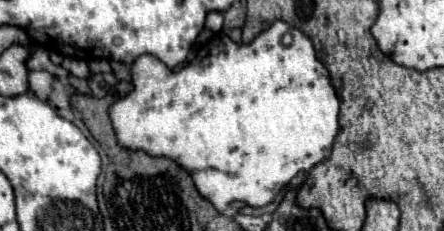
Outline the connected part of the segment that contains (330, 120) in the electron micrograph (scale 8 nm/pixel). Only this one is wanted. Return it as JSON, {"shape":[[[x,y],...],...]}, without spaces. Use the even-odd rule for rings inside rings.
{"shape":[[[276,21],[270,29],[262,31],[248,45],[236,45],[230,37],[226,37],[224,33],[220,33],[196,57],[200,57],[200,59],[194,59],[194,61],[186,63],[180,71],[168,69],[160,59],[156,59],[152,55],[140,55],[134,61],[134,65],[132,65],[134,91],[130,91],[126,97],[118,99],[108,109],[108,115],[110,115],[110,121],[112,121],[112,127],[116,131],[116,139],[118,139],[118,145],[120,147],[132,149],[132,151],[144,151],[144,153],[148,153],[152,157],[168,157],[168,159],[176,161],[182,169],[186,169],[190,173],[190,177],[192,177],[198,193],[204,199],[208,199],[216,207],[216,211],[220,211],[220,213],[230,203],[234,203],[234,201],[242,201],[242,203],[248,203],[252,207],[264,207],[264,205],[268,205],[282,191],[282,187],[286,187],[292,181],[292,177],[296,177],[300,171],[310,171],[314,165],[318,165],[320,161],[324,161],[324,159],[330,157],[332,143],[334,143],[334,139],[338,135],[338,97],[336,97],[336,91],[334,91],[334,87],[330,83],[330,75],[328,75],[326,67],[314,55],[312,41],[302,31],[292,29],[284,21]],[[284,33],[292,33],[294,41],[290,45],[284,45],[282,43]]]}

